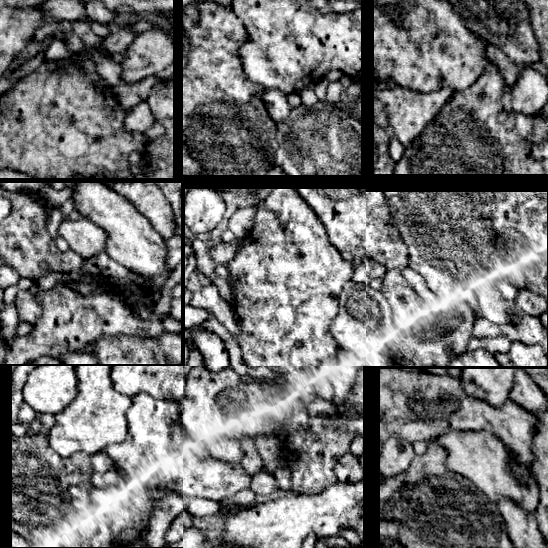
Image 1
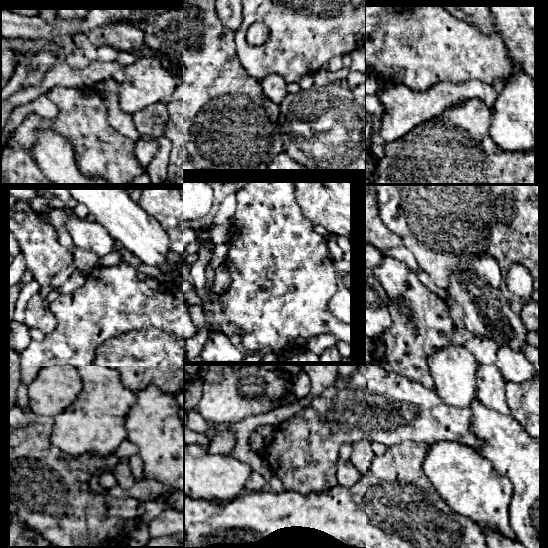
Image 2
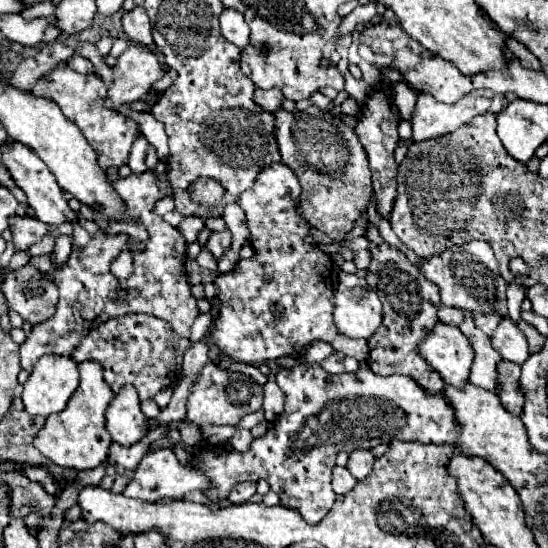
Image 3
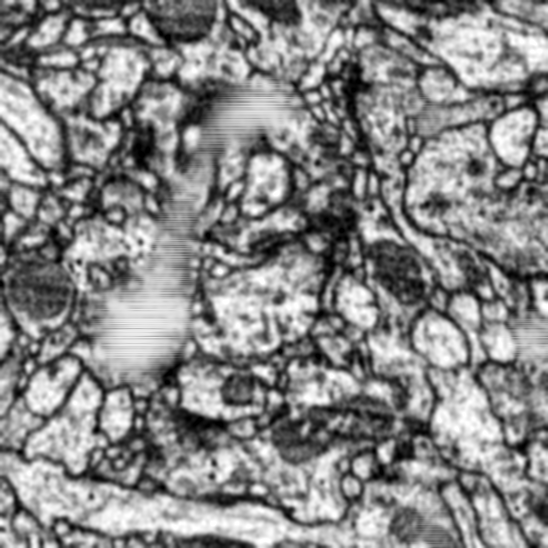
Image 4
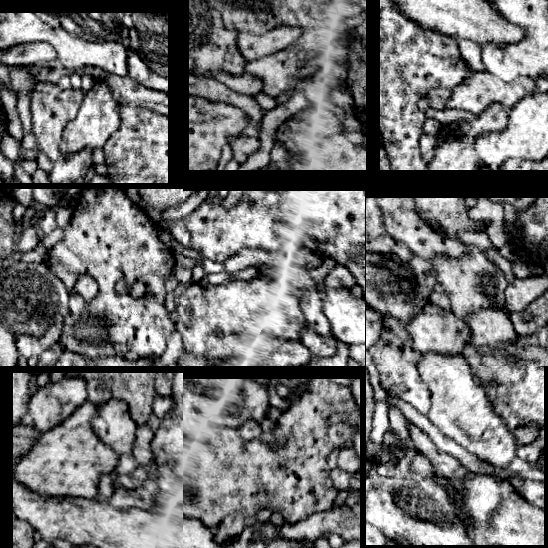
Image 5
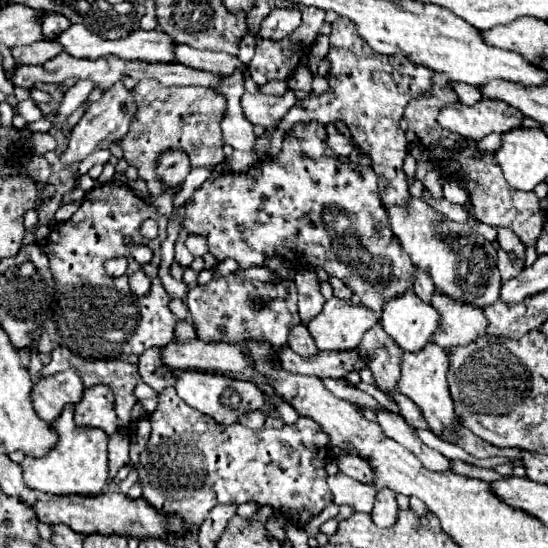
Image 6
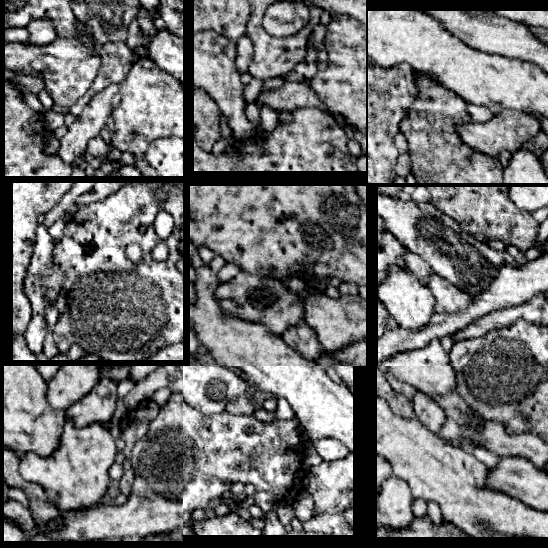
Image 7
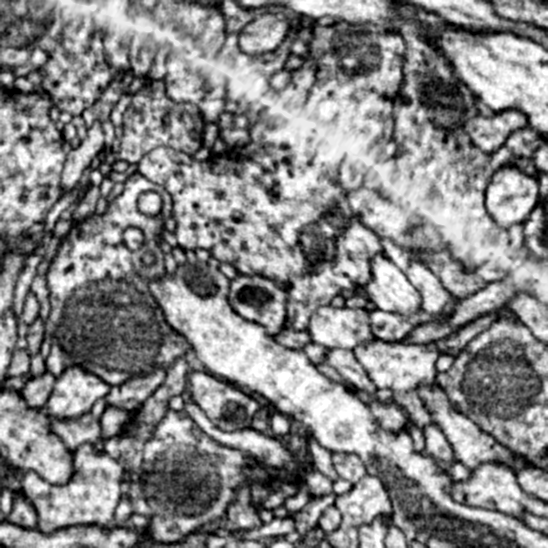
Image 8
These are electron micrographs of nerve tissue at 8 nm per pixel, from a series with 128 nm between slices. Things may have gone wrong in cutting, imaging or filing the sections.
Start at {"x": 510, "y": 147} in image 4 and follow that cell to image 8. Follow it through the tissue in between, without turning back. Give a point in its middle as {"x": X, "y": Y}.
{"x": 512, "y": 198}

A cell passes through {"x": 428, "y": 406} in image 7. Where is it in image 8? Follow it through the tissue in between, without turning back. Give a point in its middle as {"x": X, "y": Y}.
{"x": 437, "y": 444}

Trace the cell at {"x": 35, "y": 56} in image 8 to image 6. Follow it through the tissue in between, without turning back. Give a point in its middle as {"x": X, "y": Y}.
{"x": 53, "y": 26}

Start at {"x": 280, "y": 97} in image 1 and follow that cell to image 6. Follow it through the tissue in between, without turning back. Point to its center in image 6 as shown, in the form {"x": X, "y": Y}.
{"x": 219, "y": 63}

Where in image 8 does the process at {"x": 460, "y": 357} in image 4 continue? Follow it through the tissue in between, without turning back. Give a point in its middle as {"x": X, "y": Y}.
{"x": 391, "y": 291}

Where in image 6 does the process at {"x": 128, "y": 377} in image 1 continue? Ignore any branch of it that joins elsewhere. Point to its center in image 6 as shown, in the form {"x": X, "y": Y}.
{"x": 121, "y": 375}

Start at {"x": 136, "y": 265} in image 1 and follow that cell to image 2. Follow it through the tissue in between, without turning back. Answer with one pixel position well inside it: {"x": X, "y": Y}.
{"x": 113, "y": 208}

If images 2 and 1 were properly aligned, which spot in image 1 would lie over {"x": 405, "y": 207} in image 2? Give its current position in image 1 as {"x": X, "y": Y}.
{"x": 403, "y": 223}

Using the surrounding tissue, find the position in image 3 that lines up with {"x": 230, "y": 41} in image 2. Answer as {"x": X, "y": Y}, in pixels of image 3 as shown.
{"x": 236, "y": 48}

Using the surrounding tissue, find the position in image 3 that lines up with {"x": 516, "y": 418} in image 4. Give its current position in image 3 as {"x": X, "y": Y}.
{"x": 523, "y": 414}

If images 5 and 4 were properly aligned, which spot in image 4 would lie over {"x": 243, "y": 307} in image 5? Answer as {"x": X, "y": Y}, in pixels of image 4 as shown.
{"x": 257, "y": 294}

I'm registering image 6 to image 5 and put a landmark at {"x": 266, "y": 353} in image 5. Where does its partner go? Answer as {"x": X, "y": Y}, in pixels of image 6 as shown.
{"x": 266, "y": 361}

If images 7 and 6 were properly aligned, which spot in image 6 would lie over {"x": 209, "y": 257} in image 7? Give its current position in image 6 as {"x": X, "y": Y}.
{"x": 197, "y": 253}

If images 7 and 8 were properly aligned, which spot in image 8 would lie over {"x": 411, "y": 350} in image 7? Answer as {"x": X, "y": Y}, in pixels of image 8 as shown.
{"x": 412, "y": 351}

